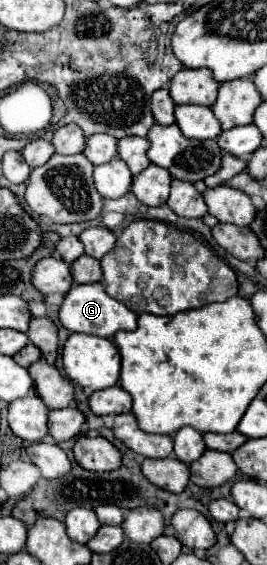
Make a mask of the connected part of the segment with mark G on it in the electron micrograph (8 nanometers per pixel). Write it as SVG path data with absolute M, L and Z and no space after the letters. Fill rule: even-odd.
M94 282L88 286L74 284L70 292L64 296L64 302L60 306L60 322L70 332L84 332L84 334L96 334L102 338L112 338L118 330L136 330L138 328L138 314L132 312L122 302L110 298L106 294L106 288L102 282Z

